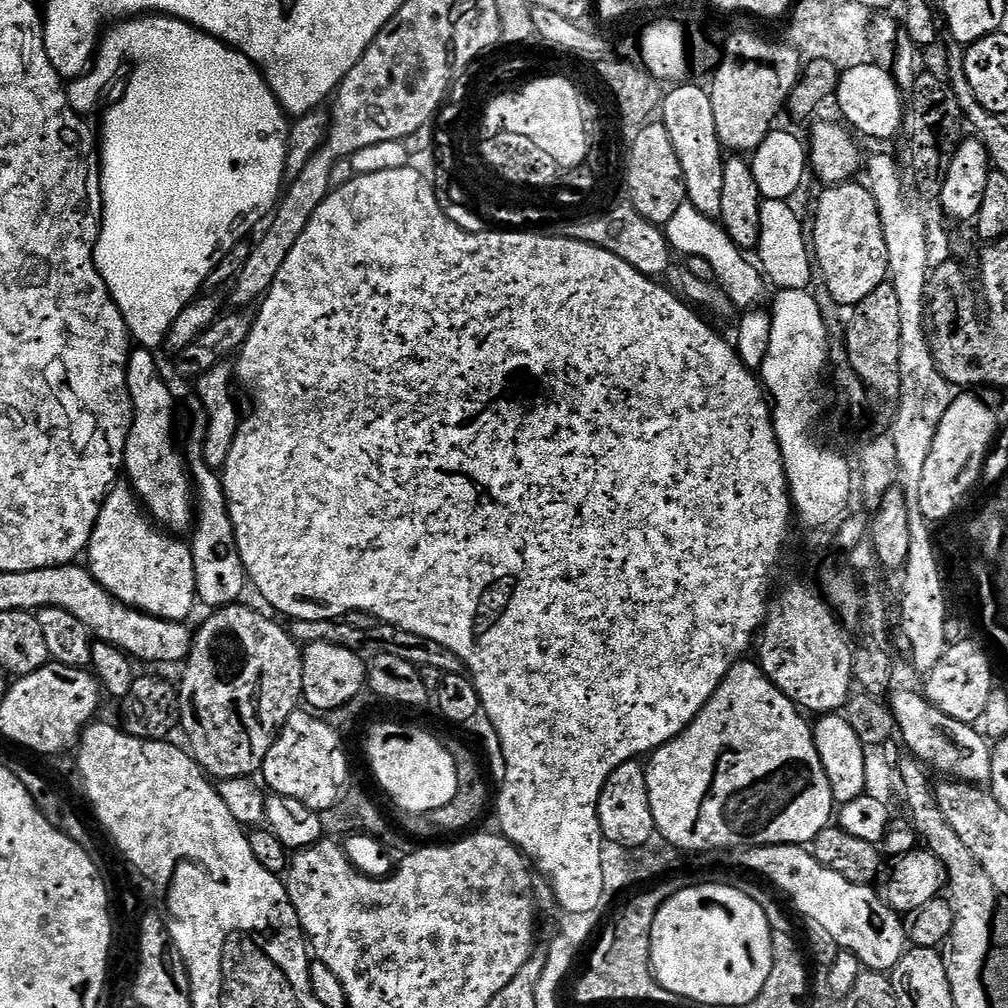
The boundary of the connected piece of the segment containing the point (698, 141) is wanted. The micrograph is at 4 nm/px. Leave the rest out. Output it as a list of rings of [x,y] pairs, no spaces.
[[[684,82],[675,85],[665,93],[661,101],[660,120],[666,126],[667,134],[674,145],[678,162],[682,165],[685,199],[701,214],[710,219],[719,219],[722,202],[722,170],[724,150],[720,147],[717,130],[714,127],[714,112],[705,87]]]

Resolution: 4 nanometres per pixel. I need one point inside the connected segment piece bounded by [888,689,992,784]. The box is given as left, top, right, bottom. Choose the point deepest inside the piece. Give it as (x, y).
(954, 748)

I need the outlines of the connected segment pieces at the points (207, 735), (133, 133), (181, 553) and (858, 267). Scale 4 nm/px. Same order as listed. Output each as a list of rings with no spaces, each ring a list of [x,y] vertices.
[[[244,602],[227,604],[207,615],[204,625],[195,629],[188,659],[182,664],[184,673],[178,683],[178,724],[188,735],[187,747],[191,755],[209,777],[220,780],[239,776],[252,778],[263,769],[270,746],[301,703],[304,694],[302,648],[292,639],[292,633],[285,625],[283,628],[275,624],[271,615],[263,616],[247,608]]]
[[[159,14],[121,19],[103,33],[90,70],[83,76],[77,76],[67,85],[68,106],[81,114],[94,111],[96,103],[100,100],[100,91],[104,88],[104,79],[112,75],[115,77],[120,71],[122,62],[127,60],[136,65],[135,79],[126,80],[124,97],[105,114],[104,133],[101,136],[99,133],[98,136],[98,199],[102,205],[102,215],[100,237],[96,243],[96,269],[102,282],[106,282],[108,293],[118,306],[131,339],[143,348],[156,350],[156,347],[159,345],[161,347],[165,343],[174,318],[189,302],[201,295],[207,276],[222,262],[223,256],[248,236],[247,232],[259,222],[260,216],[267,217],[275,209],[286,184],[284,167],[290,124],[275,94],[269,90],[268,83],[264,81],[264,73],[252,61],[218,38],[198,30],[193,24]]]
[[[113,487],[100,506],[100,513],[86,549],[86,557],[88,556],[86,567],[92,573],[92,577],[115,600],[121,600],[127,608],[137,608],[139,612],[145,612],[148,616],[157,616],[163,620],[187,621],[192,607],[197,607],[198,604],[191,547],[185,541],[184,544],[180,541],[183,539],[157,527],[146,515],[145,509],[136,499],[136,493],[132,491],[131,487],[120,487]]]
[[[849,182],[846,184],[833,184],[823,189],[824,193],[819,193],[814,204],[814,217],[816,221],[810,226],[810,248],[814,253],[814,264],[824,275],[824,284],[828,287],[828,292],[832,295],[832,300],[836,304],[848,304],[855,306],[866,298],[873,290],[878,290],[880,284],[889,279],[889,269],[887,260],[886,239],[883,238],[882,218],[879,217],[876,200],[863,183]]]

